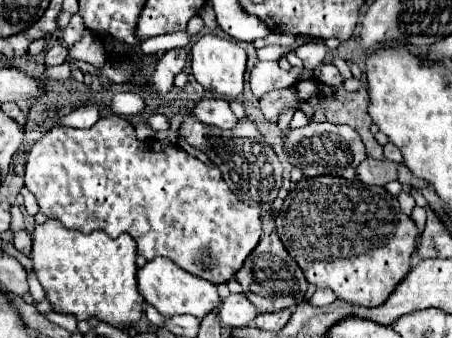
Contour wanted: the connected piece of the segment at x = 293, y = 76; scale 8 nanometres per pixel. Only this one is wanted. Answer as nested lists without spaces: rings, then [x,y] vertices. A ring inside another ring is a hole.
[[[259,61],[251,71],[251,91],[259,99],[273,89],[291,87],[297,81],[299,69],[283,71],[277,61]]]

